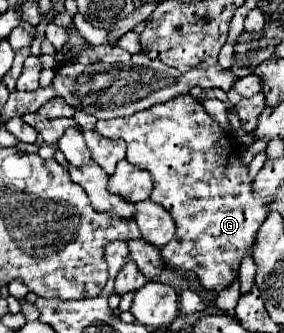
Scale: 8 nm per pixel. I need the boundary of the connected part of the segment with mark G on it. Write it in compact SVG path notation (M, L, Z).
M190 94L126 118L98 120L96 132L108 138L122 138L128 144L126 160L152 174L154 190L150 200L166 208L178 226L176 238L160 250L162 258L172 266L194 272L208 290L226 288L236 276L240 258L252 248L262 220L268 216L266 200L250 194L252 180L248 178L248 168L240 164L238 152L232 150L236 148L232 138L226 138Z

